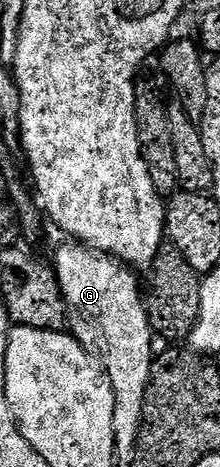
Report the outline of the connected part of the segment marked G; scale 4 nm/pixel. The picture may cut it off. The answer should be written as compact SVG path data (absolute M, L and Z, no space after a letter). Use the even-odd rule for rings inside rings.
M74 241L58 249L53 266L65 300L68 332L100 361L111 379L115 391L115 443L123 451L128 439L130 442L141 431L145 392L155 356L155 334L149 325L143 292L137 287L136 272L110 254Z

